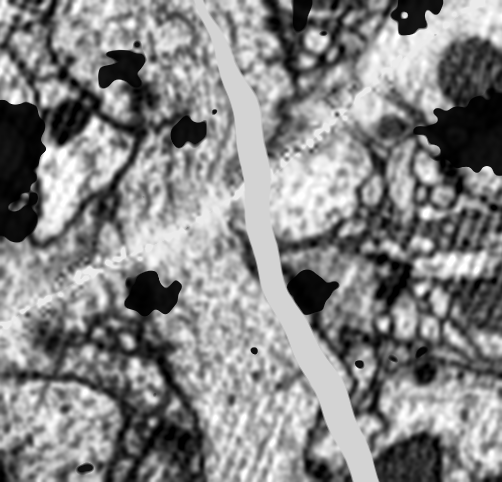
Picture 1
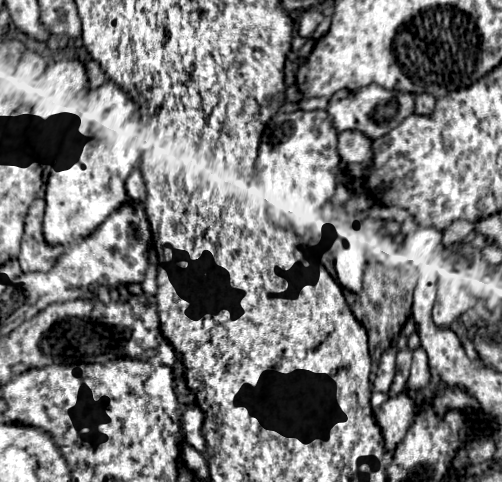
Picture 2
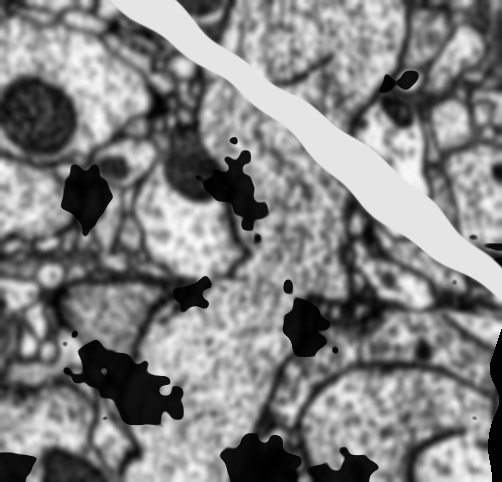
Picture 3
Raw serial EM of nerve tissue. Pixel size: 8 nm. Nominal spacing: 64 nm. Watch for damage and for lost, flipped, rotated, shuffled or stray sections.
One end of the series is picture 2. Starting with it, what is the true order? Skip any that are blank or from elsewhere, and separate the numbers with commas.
2, 3, 1

